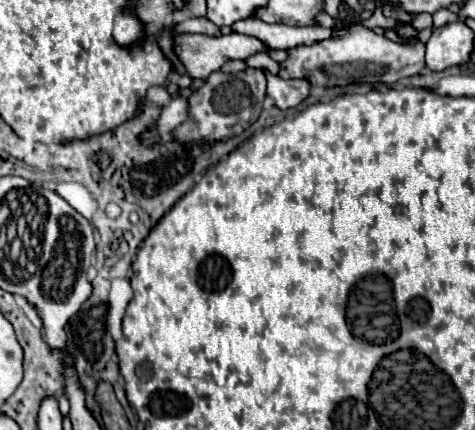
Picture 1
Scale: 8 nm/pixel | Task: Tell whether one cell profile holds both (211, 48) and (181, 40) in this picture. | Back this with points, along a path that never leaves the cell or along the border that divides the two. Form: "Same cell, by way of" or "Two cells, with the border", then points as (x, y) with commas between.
Same cell, by way of (204, 43)

